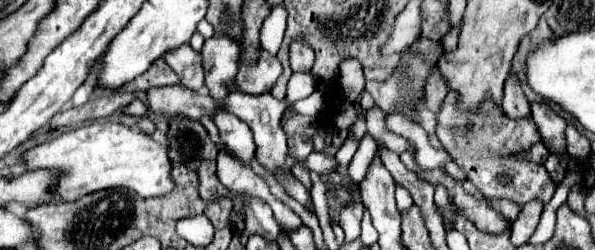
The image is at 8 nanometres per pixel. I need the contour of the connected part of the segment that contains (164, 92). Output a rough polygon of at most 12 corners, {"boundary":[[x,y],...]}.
{"boundary":[[151,87],[145,97],[151,111],[197,119],[213,115],[215,101],[205,87]]}

